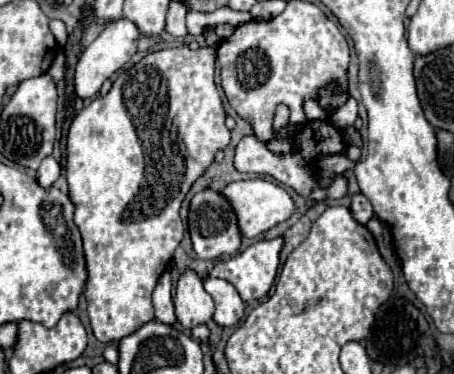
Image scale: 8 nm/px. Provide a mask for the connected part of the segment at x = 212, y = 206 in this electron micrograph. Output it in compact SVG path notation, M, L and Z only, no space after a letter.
M201 191L193 197L189 209L189 233L193 241L193 249L199 259L217 259L221 255L233 255L241 245L241 235L237 227L235 213L231 205L217 191Z

